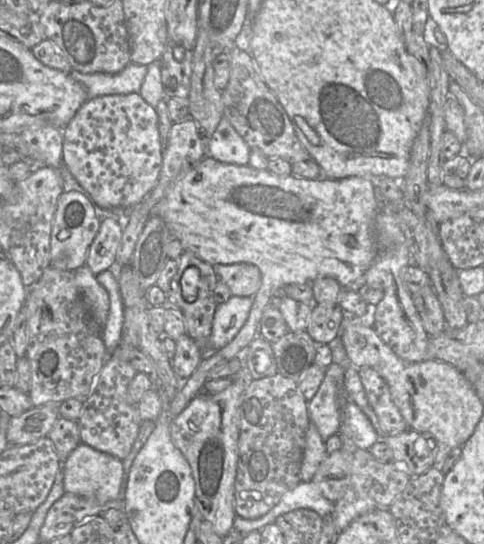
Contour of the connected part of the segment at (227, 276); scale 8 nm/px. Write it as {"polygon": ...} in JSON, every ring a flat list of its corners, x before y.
{"polygon":[[218,264,214,268,219,279,227,284,233,296,254,297,261,287,261,272,253,264]]}

